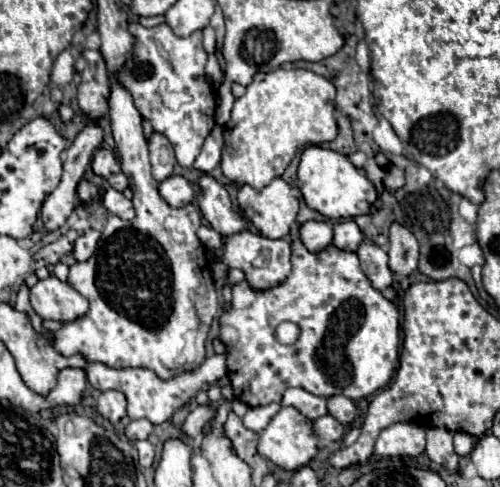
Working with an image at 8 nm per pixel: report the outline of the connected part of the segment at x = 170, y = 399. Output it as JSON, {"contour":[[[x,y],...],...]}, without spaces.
{"contour":[[[214,354],[212,358],[206,358],[204,364],[200,368],[196,368],[190,374],[180,374],[174,376],[172,380],[160,380],[152,370],[148,368],[124,368],[124,370],[116,370],[116,368],[108,368],[104,364],[88,364],[86,366],[86,376],[88,382],[92,382],[94,388],[98,390],[122,390],[126,394],[128,400],[128,416],[132,420],[138,418],[146,418],[152,424],[162,424],[168,418],[172,418],[172,414],[182,408],[186,402],[194,400],[196,392],[202,388],[202,384],[214,384],[220,378],[224,378],[228,374],[226,370],[226,356],[224,354]]]}

